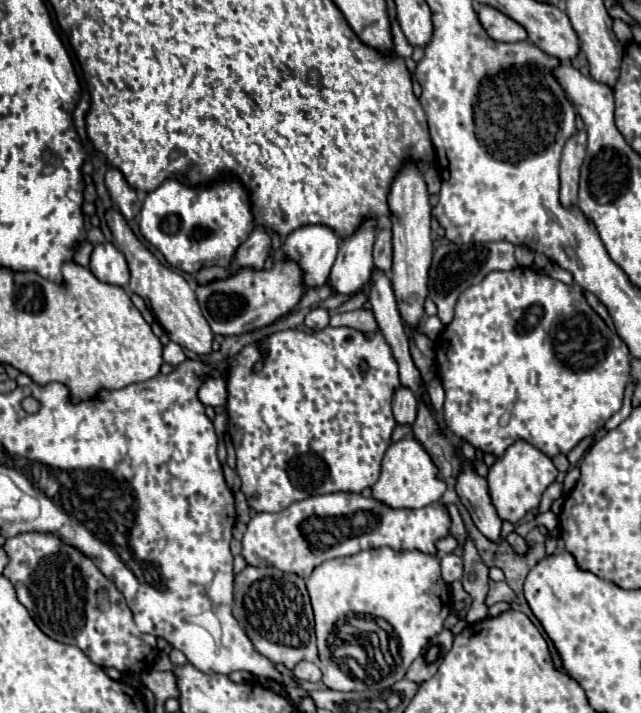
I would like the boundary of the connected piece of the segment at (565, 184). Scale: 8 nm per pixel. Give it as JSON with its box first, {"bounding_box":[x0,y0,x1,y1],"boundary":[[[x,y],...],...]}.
{"bounding_box":[561,131,587,207],"boundary":[[[579,131],[565,143],[563,157],[561,157],[561,203],[563,203],[563,207],[577,205],[579,167],[583,163],[585,149],[587,149],[587,133],[585,131]]]}

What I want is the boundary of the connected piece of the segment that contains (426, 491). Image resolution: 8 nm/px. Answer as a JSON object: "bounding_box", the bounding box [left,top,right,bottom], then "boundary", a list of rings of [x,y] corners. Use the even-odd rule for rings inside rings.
{"bounding_box":[371,437,445,509],"boundary":[[[403,437],[397,443],[391,443],[385,457],[383,457],[383,467],[379,481],[371,487],[373,497],[387,507],[393,509],[407,509],[407,507],[427,507],[437,501],[441,501],[445,493],[445,483],[437,479],[437,467],[413,437]]]}

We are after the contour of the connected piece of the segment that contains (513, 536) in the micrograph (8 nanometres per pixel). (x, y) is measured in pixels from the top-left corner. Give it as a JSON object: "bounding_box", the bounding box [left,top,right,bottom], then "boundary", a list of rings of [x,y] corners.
{"bounding_box":[507,533,529,555],"boundary":[[[509,533],[507,535],[507,543],[513,547],[513,551],[515,553],[519,553],[519,555],[525,555],[527,551],[529,551],[529,543],[523,539],[523,537],[519,537],[517,533]]]}

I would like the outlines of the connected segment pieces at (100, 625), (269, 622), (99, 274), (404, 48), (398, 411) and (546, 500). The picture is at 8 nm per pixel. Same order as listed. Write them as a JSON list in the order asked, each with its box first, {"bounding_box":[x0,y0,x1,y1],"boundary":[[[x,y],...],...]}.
[{"bounding_box":[3,531,157,675],"boundary":[[[37,531],[19,533],[15,537],[9,537],[5,541],[3,549],[9,555],[9,565],[5,567],[3,575],[11,581],[19,603],[25,605],[25,609],[33,617],[35,625],[45,635],[49,635],[51,639],[55,639],[59,643],[71,643],[71,645],[79,647],[81,651],[87,651],[91,647],[93,653],[87,653],[87,657],[99,667],[115,667],[117,671],[121,671],[121,673],[125,671],[127,675],[141,675],[141,673],[147,673],[153,669],[153,661],[157,657],[157,637],[137,631],[137,627],[133,623],[133,615],[131,615],[123,595],[119,593],[117,585],[111,579],[107,579],[89,557],[85,557],[75,547],[63,543],[57,535],[37,533]]]},{"bounding_box":[233,565,317,671],"boundary":[[[247,565],[235,575],[233,617],[251,639],[257,653],[273,663],[285,665],[289,671],[303,659],[317,663],[313,611],[305,581],[295,573],[285,573],[275,567]]]},{"bounding_box":[89,241,129,287],"boundary":[[[109,241],[105,243],[97,243],[93,253],[91,253],[91,263],[89,269],[93,271],[93,275],[103,281],[103,283],[111,283],[111,285],[119,285],[125,287],[129,281],[129,269],[125,263],[123,253]]]},{"bounding_box":[391,21,413,59],"boundary":[[[394,21],[391,25],[391,35],[393,35],[393,49],[395,49],[395,53],[397,53],[399,57],[403,57],[403,59],[411,57],[413,47],[411,47],[409,41],[405,39],[405,35],[403,35],[403,31],[401,31],[397,21]]]},{"bounding_box":[393,387,417,425],"boundary":[[[399,387],[393,395],[393,417],[399,425],[413,425],[417,417],[417,397],[405,387]]]},{"bounding_box":[535,483,563,515],"boundary":[[[553,483],[553,485],[549,485],[547,487],[547,491],[543,493],[543,497],[541,497],[541,503],[539,503],[539,507],[535,509],[535,515],[541,515],[541,513],[545,513],[545,511],[549,511],[551,509],[551,503],[559,497],[563,493],[563,487],[559,485],[559,483]]]}]

